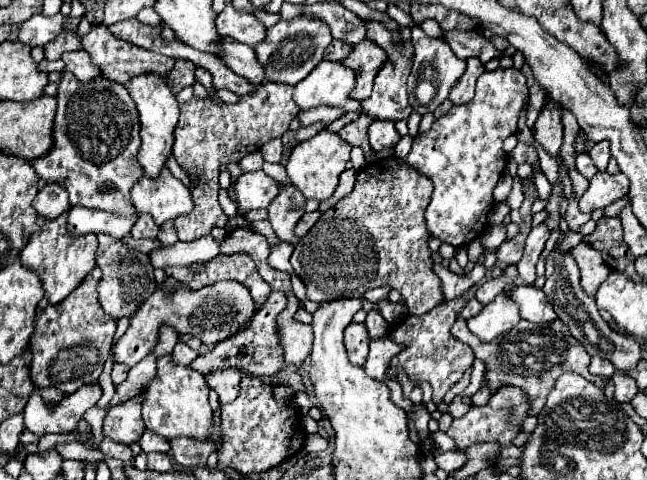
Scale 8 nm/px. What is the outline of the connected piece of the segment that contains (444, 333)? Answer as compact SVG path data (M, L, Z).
M464 299L444 301L436 309L428 311L424 317L408 315L400 325L396 325L390 337L394 341L404 343L406 351L392 359L392 363L388 367L388 375L392 379L396 379L396 371L404 369L414 385L420 385L420 383L428 381L434 389L434 403L442 403L444 393L462 379L464 371L470 369L474 359L476 359L468 345L464 345L460 341L454 341L454 337L450 335L450 327L454 325L462 307L464 307Z

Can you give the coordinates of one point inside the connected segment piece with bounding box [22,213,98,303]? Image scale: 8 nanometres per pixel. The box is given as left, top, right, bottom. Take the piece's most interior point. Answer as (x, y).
(62, 261)

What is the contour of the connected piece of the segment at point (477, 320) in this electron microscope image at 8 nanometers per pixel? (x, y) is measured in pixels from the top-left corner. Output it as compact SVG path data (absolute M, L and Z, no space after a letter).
M502 291L476 317L468 321L468 329L482 341L492 341L492 337L508 333L508 329L512 329L520 319L518 305L506 291Z

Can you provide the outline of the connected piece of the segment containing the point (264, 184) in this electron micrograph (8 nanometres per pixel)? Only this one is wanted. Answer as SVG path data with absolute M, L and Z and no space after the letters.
M264 171L244 173L236 185L236 199L238 199L238 213L246 213L250 209L268 209L272 199L280 193L280 185L268 177Z

